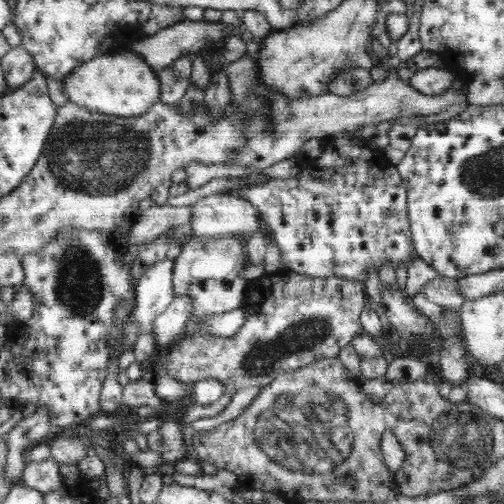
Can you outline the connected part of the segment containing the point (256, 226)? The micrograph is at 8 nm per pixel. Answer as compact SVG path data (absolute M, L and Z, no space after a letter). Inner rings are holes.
M230 192L206 196L206 198L198 200L187 212L192 214L190 225L193 236L196 237L234 236L245 238L254 232L265 230L257 208L237 194Z

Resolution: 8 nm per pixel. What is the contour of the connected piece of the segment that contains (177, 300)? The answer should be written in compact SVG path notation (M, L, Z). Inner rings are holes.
M175 295L168 308L154 318L152 331L155 332L155 345L168 351L183 337L186 320L192 313L192 304L192 297Z

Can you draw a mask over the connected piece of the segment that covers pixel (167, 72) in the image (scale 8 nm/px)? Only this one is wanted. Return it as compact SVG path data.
M182 56L174 60L168 68L161 70L160 101L168 105L176 105L184 98L192 78L192 64L194 56Z

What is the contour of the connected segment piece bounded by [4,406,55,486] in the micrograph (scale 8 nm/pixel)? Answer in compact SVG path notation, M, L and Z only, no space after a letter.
M37 406L33 416L21 418L20 422L8 432L8 453L4 476L8 483L17 483L25 470L24 454L27 448L35 447L43 442L54 429L51 424L49 410L45 406Z

